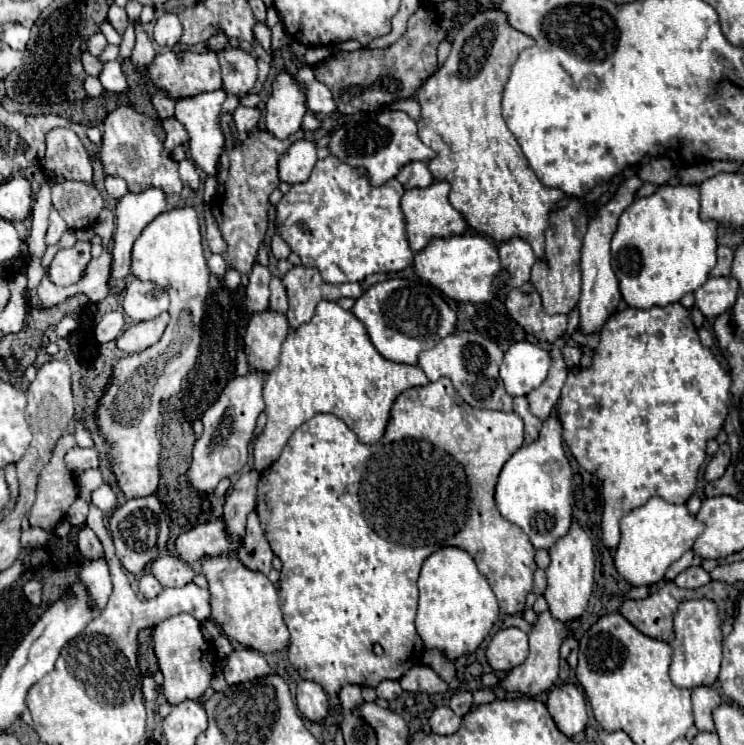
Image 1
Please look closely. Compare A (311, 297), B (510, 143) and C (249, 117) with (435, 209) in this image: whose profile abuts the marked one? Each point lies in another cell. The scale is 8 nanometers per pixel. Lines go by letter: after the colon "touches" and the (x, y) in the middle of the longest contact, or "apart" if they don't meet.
A: apart
B: touches (452, 205)
C: apart

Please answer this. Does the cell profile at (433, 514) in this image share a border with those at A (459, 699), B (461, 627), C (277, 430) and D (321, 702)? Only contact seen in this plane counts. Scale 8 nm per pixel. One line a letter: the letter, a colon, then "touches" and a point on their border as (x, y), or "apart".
A: apart
B: touches (477, 569)
C: touches (346, 425)
D: touches (316, 682)

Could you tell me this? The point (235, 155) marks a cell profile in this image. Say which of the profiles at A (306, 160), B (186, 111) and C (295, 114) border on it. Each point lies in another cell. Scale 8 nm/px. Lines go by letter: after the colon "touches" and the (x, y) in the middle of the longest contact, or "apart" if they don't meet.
A: touches (283, 153)
B: touches (219, 158)
C: touches (278, 137)

